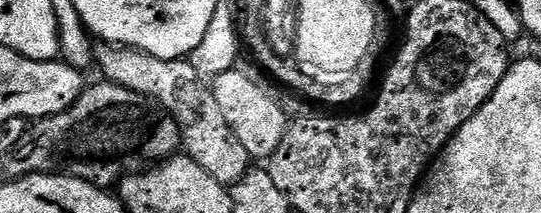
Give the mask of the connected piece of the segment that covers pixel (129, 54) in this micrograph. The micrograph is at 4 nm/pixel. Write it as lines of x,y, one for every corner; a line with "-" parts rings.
98,42
94,45
94,64
106,75
103,77
109,83
124,86
141,96
149,96
161,104
182,131
185,155
204,166
204,170
208,170
216,182
232,186
245,172
250,171
252,158
248,150
244,150
244,146
240,146
240,141
236,139
236,134
232,134
232,126
228,126
224,119
211,85
202,80
190,65
189,59
165,60
141,52
138,48

